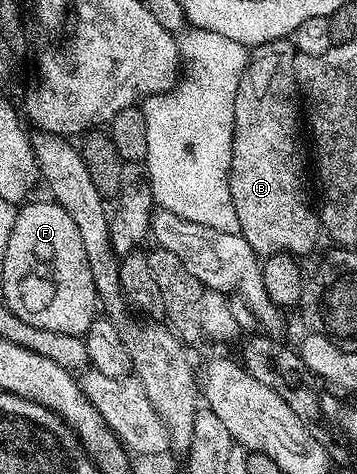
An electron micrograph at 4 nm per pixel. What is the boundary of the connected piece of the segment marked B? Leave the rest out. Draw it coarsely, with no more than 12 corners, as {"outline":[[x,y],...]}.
{"outline":[[293,41],[253,47],[230,191],[260,256],[322,237],[298,143]]}

